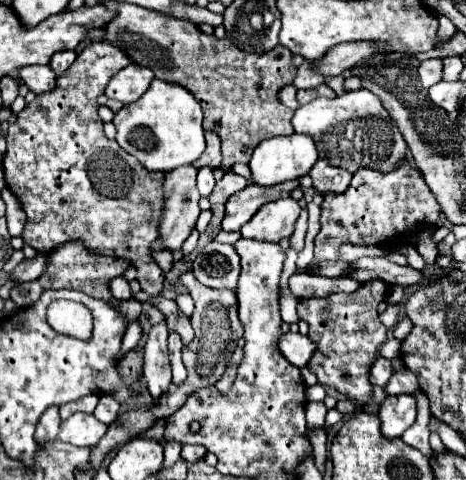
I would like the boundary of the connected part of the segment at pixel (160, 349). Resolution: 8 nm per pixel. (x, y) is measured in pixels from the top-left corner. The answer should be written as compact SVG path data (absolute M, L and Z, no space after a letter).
M167 321L153 325L145 345L143 377L147 381L153 399L159 399L171 383L171 365L167 357L167 333L169 333Z

